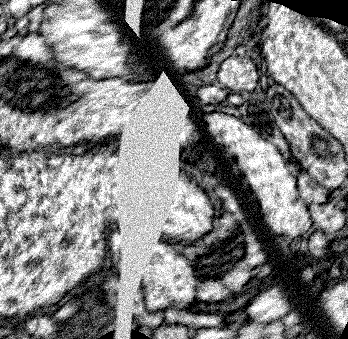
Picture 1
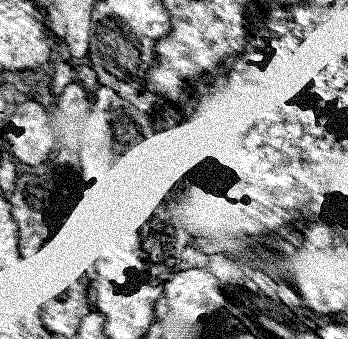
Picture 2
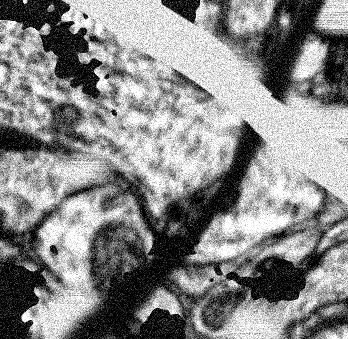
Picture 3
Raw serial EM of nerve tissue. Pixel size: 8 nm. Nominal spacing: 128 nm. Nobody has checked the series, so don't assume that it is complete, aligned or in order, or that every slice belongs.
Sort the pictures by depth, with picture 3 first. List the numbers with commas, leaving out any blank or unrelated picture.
3, 2, 1

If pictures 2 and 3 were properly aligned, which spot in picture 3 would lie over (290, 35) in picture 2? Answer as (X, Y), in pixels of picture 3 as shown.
(16, 106)

